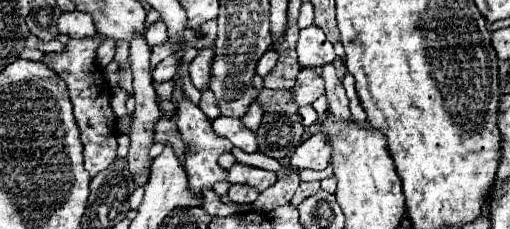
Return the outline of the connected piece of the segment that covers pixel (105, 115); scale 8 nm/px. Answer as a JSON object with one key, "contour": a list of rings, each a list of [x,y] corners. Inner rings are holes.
{"contour":[[[103,36],[97,38],[83,38],[83,40],[69,40],[65,50],[59,54],[47,54],[43,62],[69,86],[69,96],[73,102],[73,116],[79,126],[85,168],[95,178],[95,174],[107,170],[107,166],[115,160],[117,152],[117,132],[115,132],[115,114],[111,110],[111,90],[109,84],[103,80],[103,72],[95,66],[95,50],[103,42]]]}

